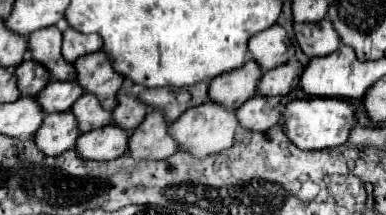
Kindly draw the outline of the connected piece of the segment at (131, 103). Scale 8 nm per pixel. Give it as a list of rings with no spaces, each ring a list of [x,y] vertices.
[[[126,90],[118,92],[118,100],[120,102],[118,102],[116,110],[112,112],[114,114],[112,124],[120,126],[120,128],[126,128],[126,130],[134,130],[136,126],[140,126],[142,118],[148,112],[148,106],[144,102],[140,102],[136,96],[130,96]]]

